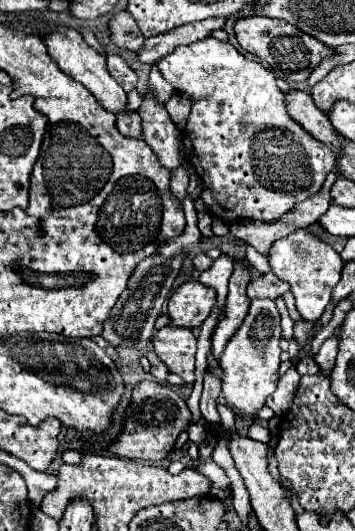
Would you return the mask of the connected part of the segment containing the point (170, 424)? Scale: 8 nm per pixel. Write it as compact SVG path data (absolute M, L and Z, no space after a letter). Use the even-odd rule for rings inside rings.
M143 380L133 388L133 398L127 408L125 430L121 438L109 448L113 454L131 460L149 460L159 462L175 450L177 438L191 426L191 410L185 400L175 394L169 386L161 386L153 380Z

